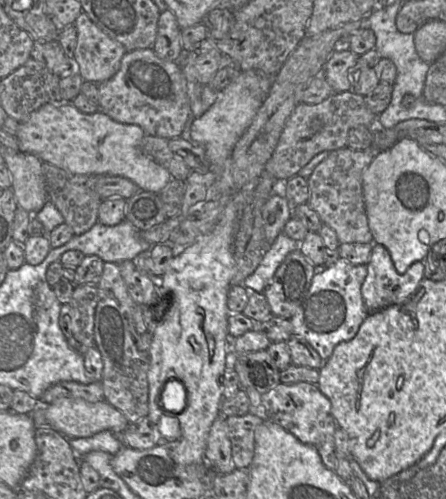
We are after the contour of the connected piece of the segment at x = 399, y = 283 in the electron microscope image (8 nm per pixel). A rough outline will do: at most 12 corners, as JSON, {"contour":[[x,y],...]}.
{"contour":[[373,243],[361,294],[368,313],[405,302],[424,278],[424,262],[399,274]]}

